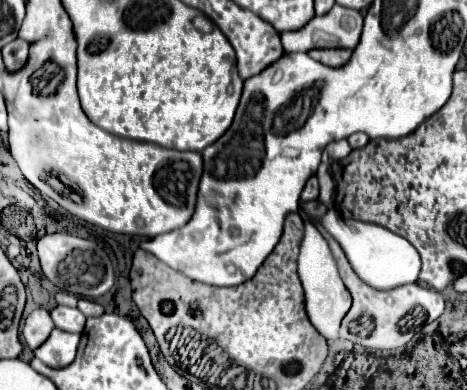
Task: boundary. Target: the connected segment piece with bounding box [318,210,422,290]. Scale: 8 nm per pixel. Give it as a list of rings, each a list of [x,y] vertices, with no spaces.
[[[328,210],[324,216],[320,216],[318,224],[342,246],[348,262],[352,264],[352,270],[368,286],[376,290],[394,290],[398,286],[412,284],[418,280],[420,266],[422,266],[420,254],[406,238],[376,224],[368,224],[360,220],[352,220],[350,224],[340,214],[336,216],[336,210]]]

